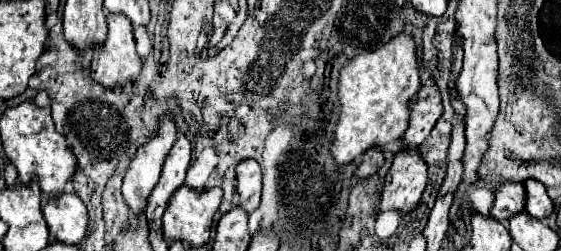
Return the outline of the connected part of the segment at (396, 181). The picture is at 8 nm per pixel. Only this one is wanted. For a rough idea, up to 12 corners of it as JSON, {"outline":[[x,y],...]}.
{"outline":[[399,150],[379,210],[411,212],[427,186],[427,162]]}

